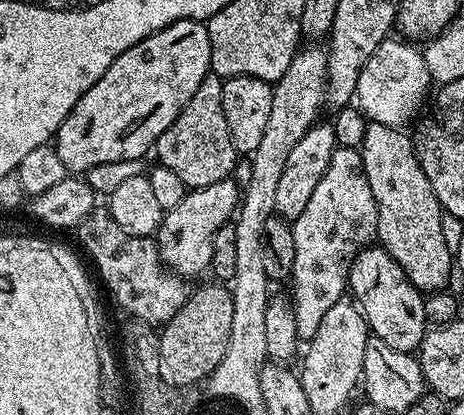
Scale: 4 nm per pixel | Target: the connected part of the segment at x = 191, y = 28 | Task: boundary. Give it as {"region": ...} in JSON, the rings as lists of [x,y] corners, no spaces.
{"region":[[[180,20],[131,46],[75,102],[71,114],[59,126],[55,137],[55,147],[62,160],[66,173],[69,174],[86,174],[93,167],[102,166],[104,163],[119,162],[120,160],[142,159],[150,155],[151,149],[156,145],[159,134],[175,122],[179,110],[187,106],[187,101],[191,99],[191,94],[199,90],[199,82],[210,75],[211,69],[211,42],[209,41],[208,27],[200,20]]]}

